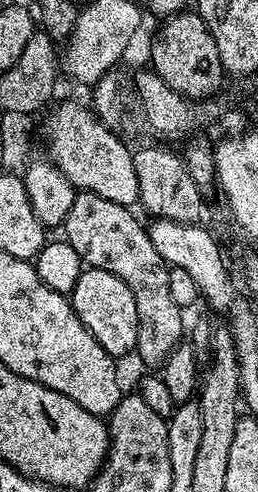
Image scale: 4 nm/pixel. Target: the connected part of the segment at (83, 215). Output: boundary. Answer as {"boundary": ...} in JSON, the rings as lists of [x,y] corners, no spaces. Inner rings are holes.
{"boundary":[[[83,190],[76,195],[69,218],[65,218],[61,225],[61,232],[69,246],[81,254],[86,267],[109,270],[109,274],[117,274],[117,278],[121,278],[121,282],[133,290],[133,302],[137,302],[139,318],[137,357],[147,370],[159,370],[184,339],[185,312],[177,306],[177,302],[173,302],[169,290],[171,268],[165,258],[157,254],[144,221],[139,221],[135,214],[132,209],[117,202],[109,202],[109,198]]]}

